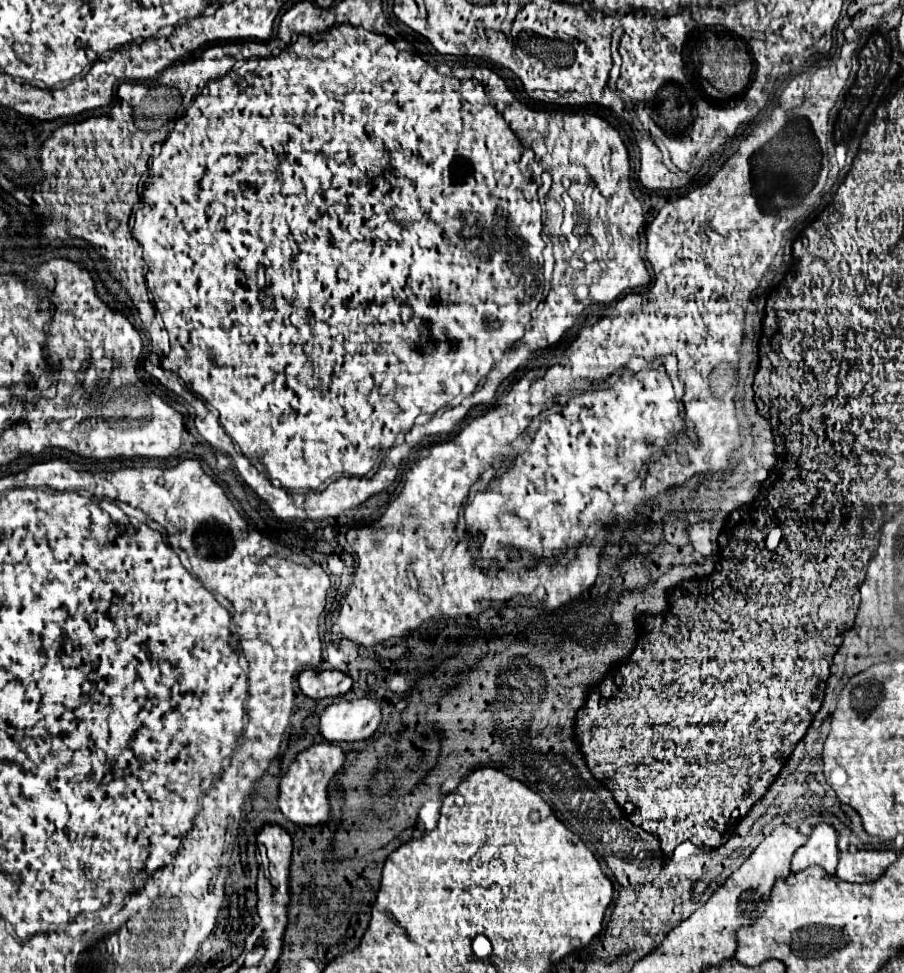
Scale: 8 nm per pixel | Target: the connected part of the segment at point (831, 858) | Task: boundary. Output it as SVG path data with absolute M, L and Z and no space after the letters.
M817 824L813 832L809 834L807 842L795 852L793 862L791 862L791 872L801 872L809 866L819 864L825 868L829 874L833 874L837 866L839 850L837 850L837 832L831 824Z

